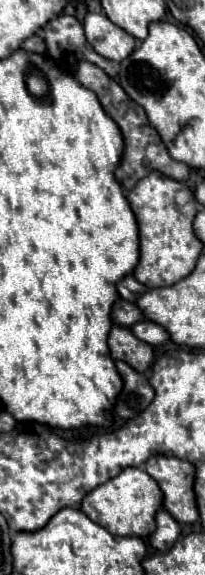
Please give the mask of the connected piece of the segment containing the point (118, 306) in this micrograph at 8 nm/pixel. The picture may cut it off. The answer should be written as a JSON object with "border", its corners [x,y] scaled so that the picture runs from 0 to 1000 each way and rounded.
{"border":[[[580,518],[551,529],[551,560],[561,563],[629,570],[629,567],[649,567],[649,563],[668,563],[688,557],[707,557],[707,546],[678,539],[678,532],[659,525]]]}

